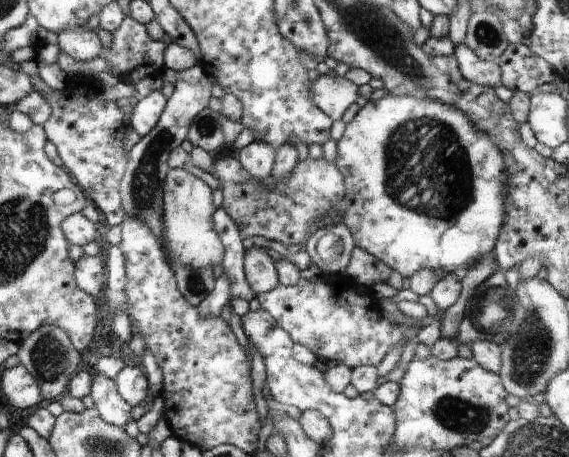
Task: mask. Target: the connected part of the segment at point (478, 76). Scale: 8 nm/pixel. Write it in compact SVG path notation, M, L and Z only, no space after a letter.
M465 43L456 45L455 57L460 64L461 74L470 83L496 88L501 83L501 69L496 62L488 62L476 57L472 49L468 49Z

